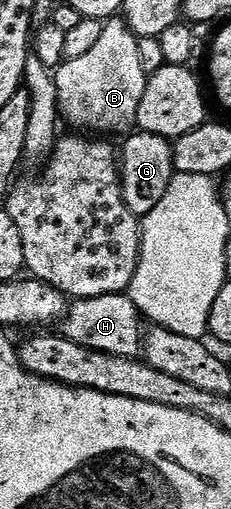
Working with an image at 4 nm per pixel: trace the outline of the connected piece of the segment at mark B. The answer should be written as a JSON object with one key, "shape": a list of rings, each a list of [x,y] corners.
{"shape":[[[113,17],[104,23],[102,37],[90,50],[82,57],[70,59],[55,68],[56,88],[58,89],[58,105],[60,113],[65,124],[69,128],[75,129],[80,133],[100,133],[96,131],[105,131],[112,135],[115,131],[127,132],[136,127],[136,118],[138,117],[138,105],[142,105],[142,93],[146,93],[148,76],[142,69],[142,61],[138,57],[138,45],[140,40],[136,34],[128,28],[128,24],[123,18]]]}

